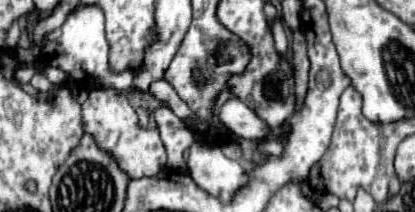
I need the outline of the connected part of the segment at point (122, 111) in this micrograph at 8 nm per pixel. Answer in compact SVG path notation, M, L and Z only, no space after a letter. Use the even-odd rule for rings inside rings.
M92 90L82 104L82 126L84 132L94 138L98 148L108 152L118 162L118 166L128 174L128 178L156 176L166 166L166 150L160 140L160 134L140 126L138 116L128 102L128 96L120 90Z

